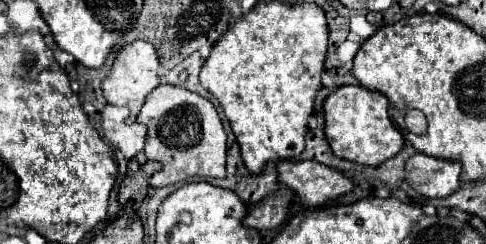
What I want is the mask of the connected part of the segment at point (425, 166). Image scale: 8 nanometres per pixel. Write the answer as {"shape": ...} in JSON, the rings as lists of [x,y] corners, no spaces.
{"shape":[[[424,153],[412,155],[404,163],[408,185],[424,197],[448,197],[460,187],[460,163],[450,163]]]}

